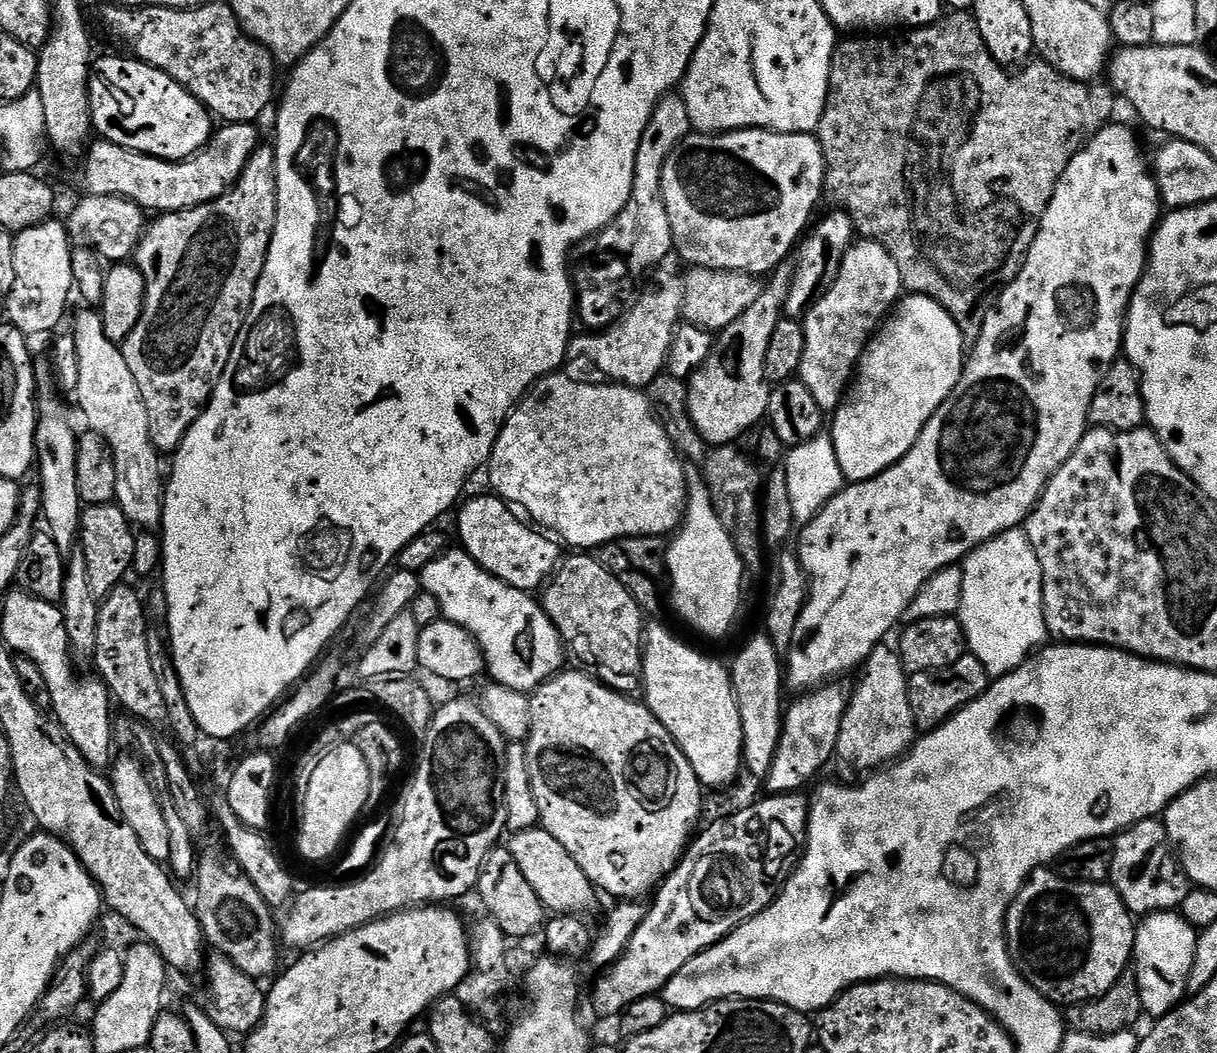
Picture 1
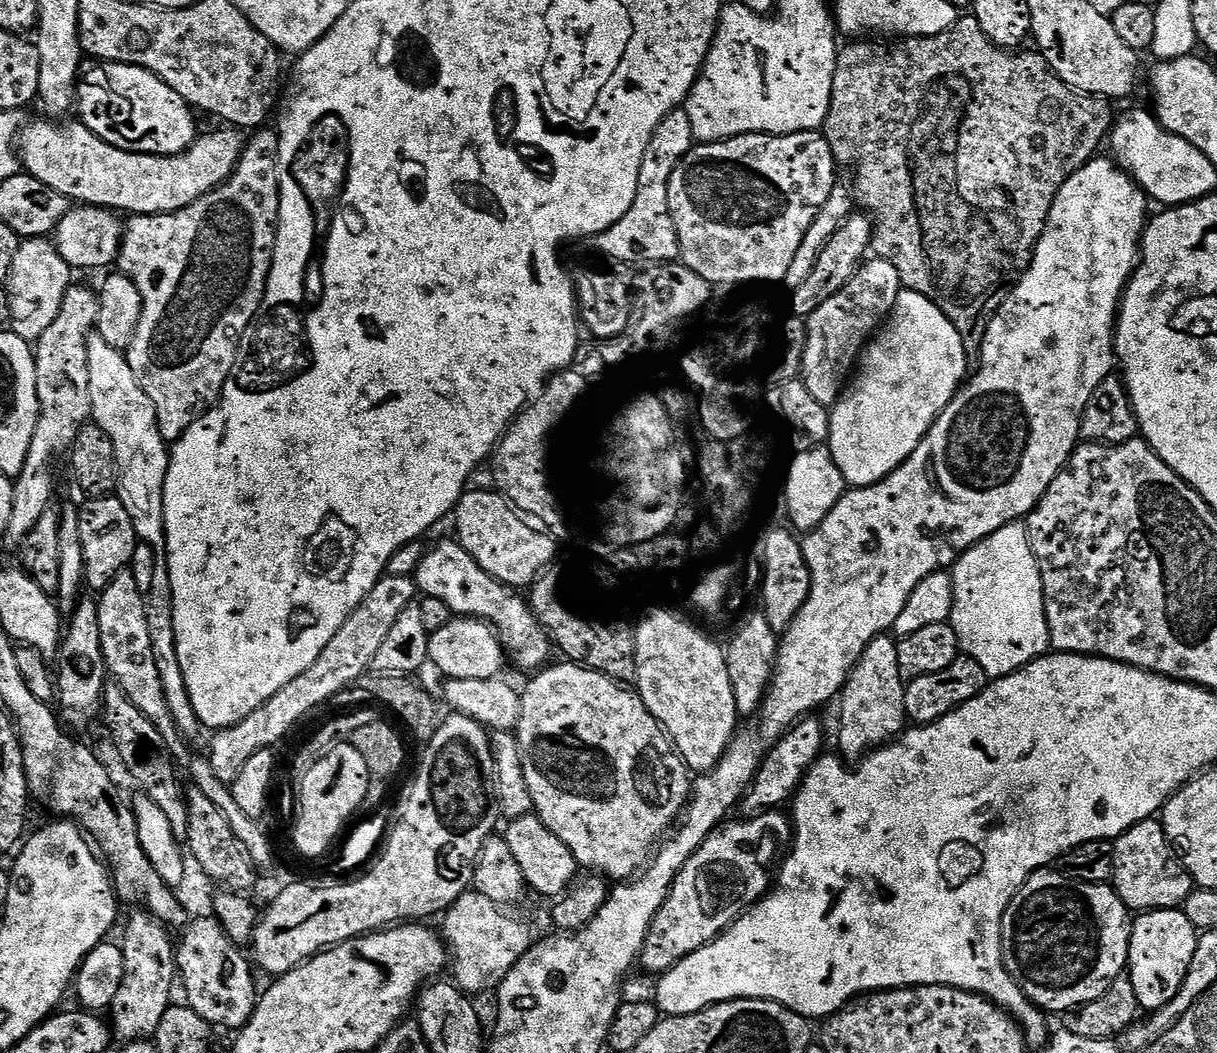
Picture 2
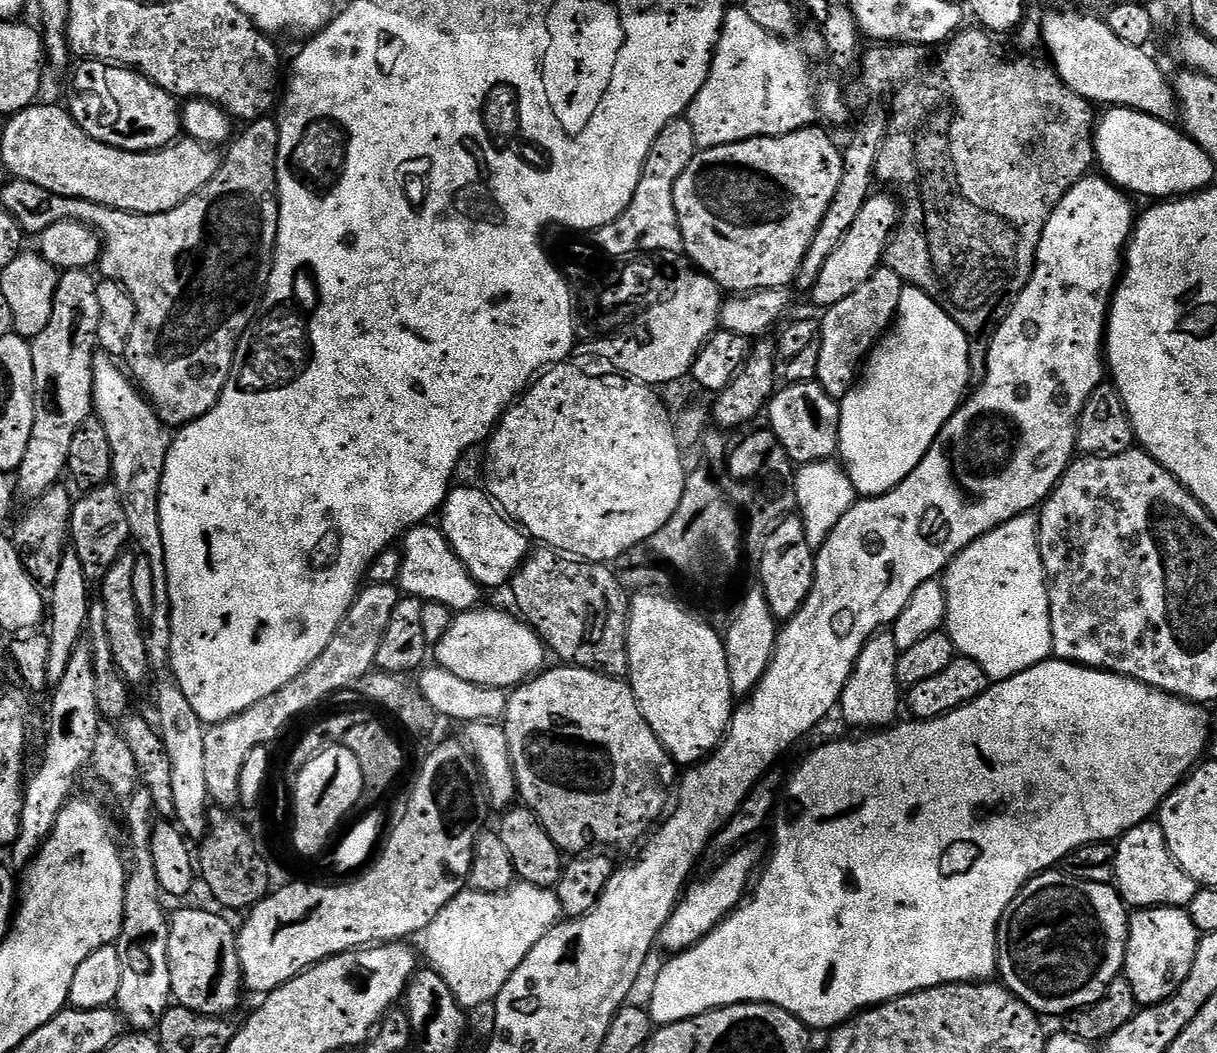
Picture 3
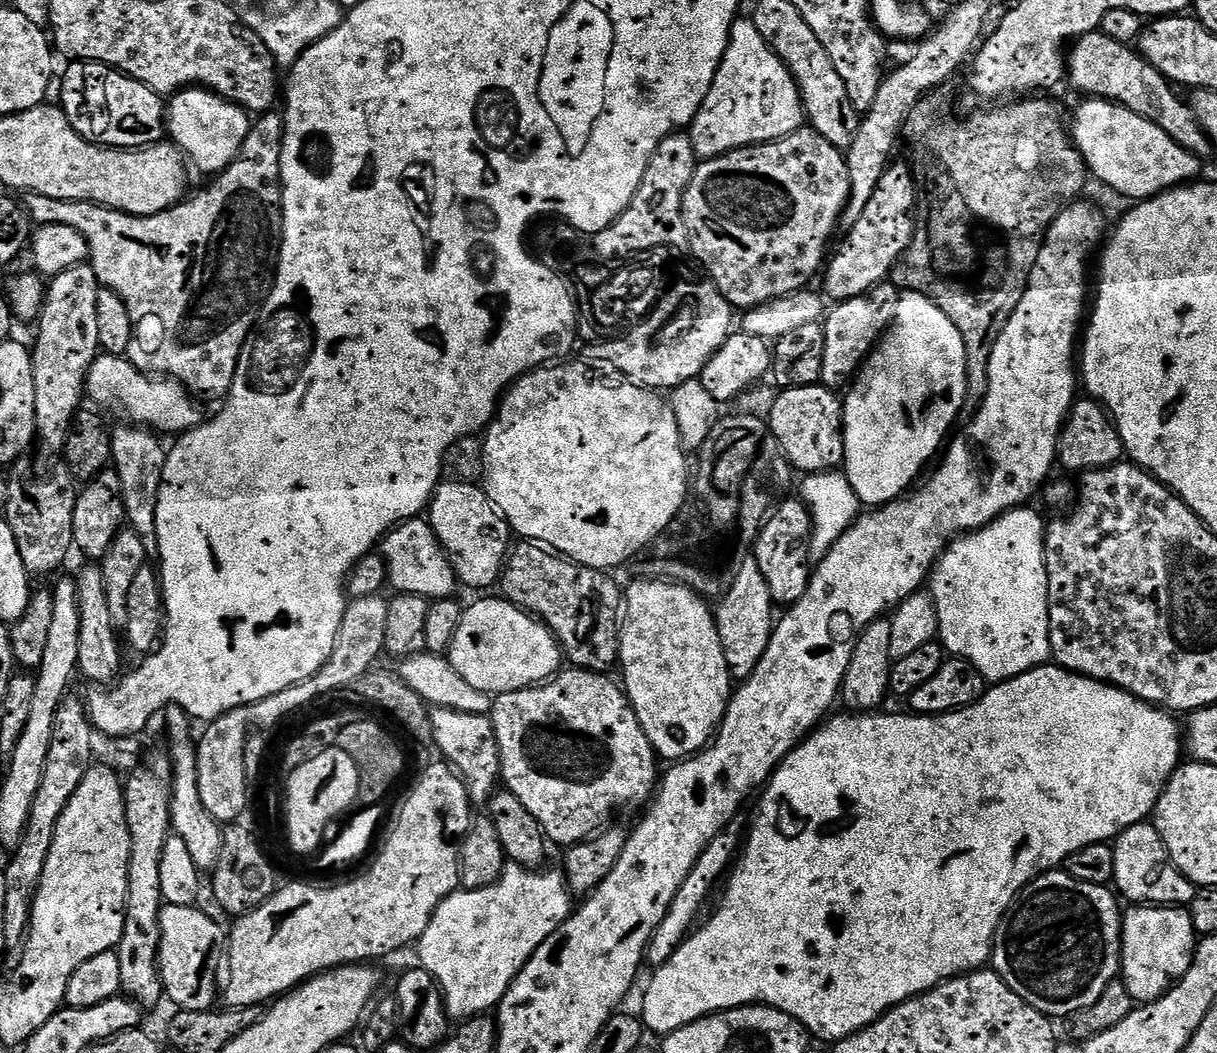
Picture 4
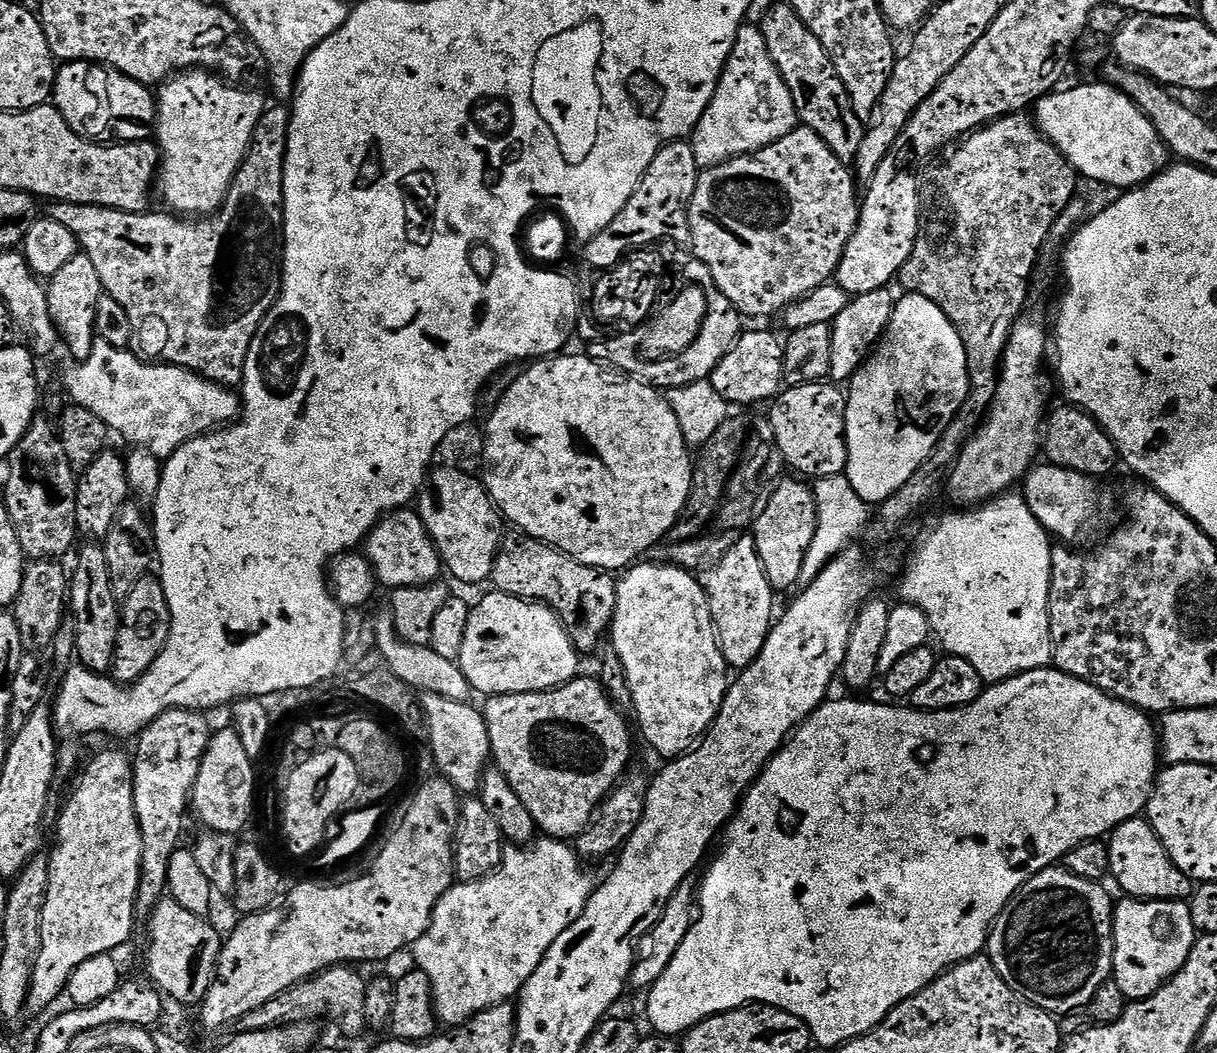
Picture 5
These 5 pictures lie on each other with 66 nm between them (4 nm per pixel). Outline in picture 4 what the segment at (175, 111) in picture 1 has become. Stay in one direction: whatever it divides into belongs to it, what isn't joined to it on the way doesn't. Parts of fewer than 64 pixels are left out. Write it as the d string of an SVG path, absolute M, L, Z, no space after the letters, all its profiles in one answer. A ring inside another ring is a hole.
M72 62L67 67L58 104L82 138L109 148L148 148L165 139L166 104L157 92L106 64Z

